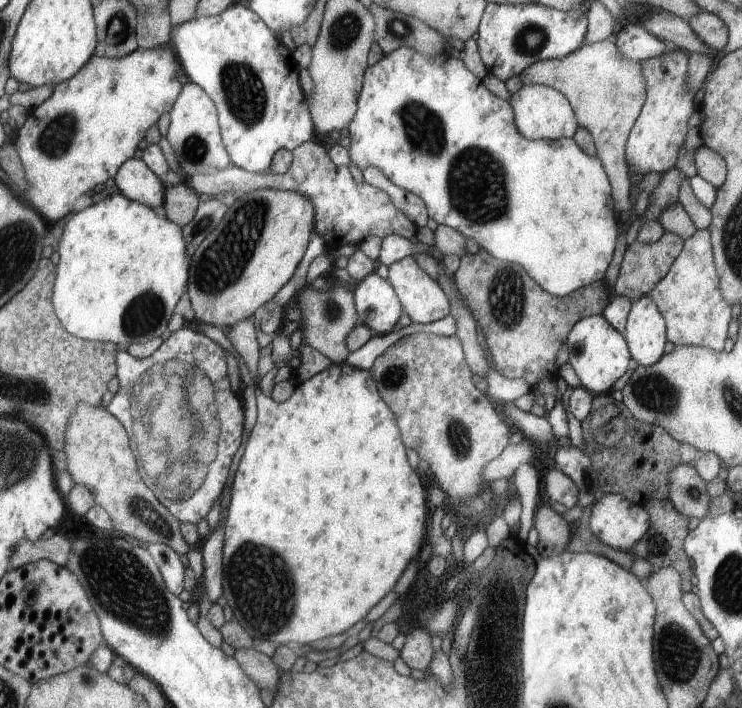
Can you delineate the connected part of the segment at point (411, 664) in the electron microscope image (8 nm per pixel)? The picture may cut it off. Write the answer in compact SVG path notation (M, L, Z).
M414 628L406 635L406 643L400 651L400 657L411 670L427 672L432 665L434 648L432 636L422 628Z

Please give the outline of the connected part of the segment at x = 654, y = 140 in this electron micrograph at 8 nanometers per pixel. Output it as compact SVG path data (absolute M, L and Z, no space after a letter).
M682 50L662 52L660 56L642 61L648 93L644 109L637 119L628 144L625 156L629 170L633 174L666 173L674 168L678 160L678 150L684 144L684 136L688 132L688 118L694 114L694 92L688 88L689 57Z

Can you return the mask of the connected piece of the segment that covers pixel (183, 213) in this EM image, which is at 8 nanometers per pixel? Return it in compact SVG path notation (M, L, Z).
M183 179L176 186L166 188L166 206L162 209L170 222L184 227L193 221L200 208L200 200L197 192L192 190Z

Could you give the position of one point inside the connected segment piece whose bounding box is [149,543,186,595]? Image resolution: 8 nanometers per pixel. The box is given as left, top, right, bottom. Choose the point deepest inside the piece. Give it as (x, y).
(172, 566)

